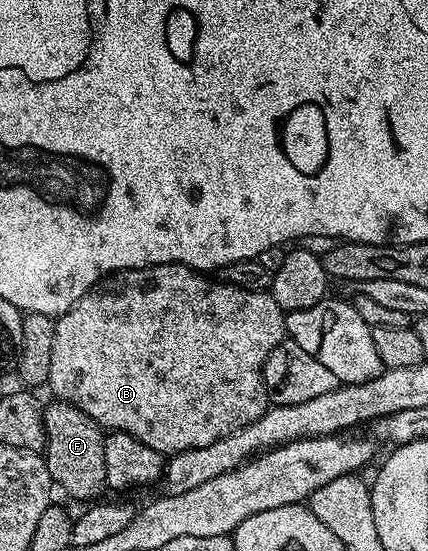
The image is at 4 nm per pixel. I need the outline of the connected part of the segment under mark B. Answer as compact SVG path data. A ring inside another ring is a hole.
M184 264L127 268L124 272L112 272L110 276L104 276L70 310L55 320L53 362L49 362L47 384L49 389L51 388L52 397L66 400L68 404L76 404L82 412L89 414L89 418L93 418L100 428L129 434L158 452L174 454L194 448L208 448L213 442L224 440L231 432L252 424L267 411L269 401L263 385L263 367L269 354L273 354L273 350L285 338L286 331L285 313L268 293L241 290L237 286L222 283L210 275L197 272L194 268L186 268Z

